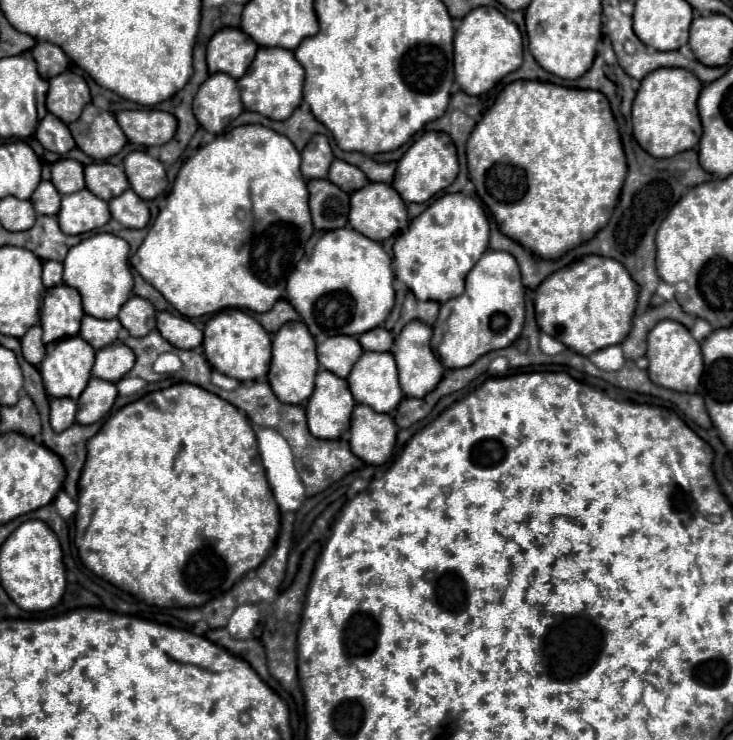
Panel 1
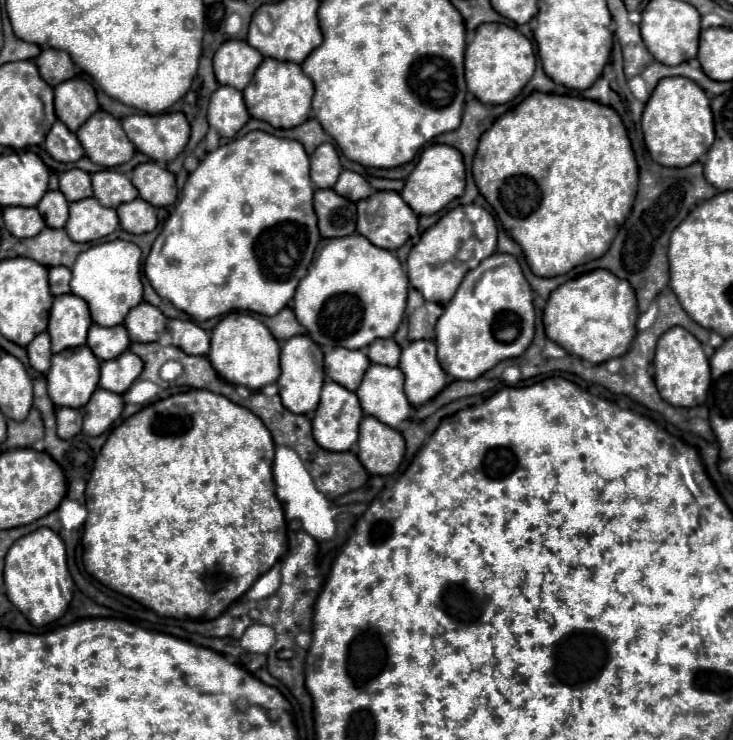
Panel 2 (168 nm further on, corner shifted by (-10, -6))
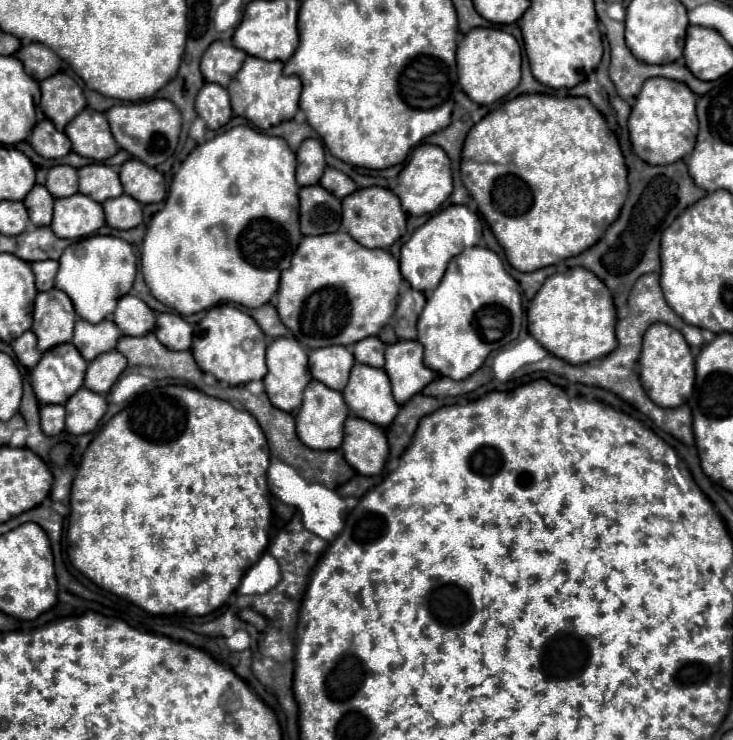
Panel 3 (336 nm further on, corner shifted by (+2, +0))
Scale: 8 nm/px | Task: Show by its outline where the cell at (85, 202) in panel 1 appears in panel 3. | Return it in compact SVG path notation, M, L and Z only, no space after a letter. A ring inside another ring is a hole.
M84 194L58 198L54 202L52 232L58 238L84 238L104 226L104 210Z

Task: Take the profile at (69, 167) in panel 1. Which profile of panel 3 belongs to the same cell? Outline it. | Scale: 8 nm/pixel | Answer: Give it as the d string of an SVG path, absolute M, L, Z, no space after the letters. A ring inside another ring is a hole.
M52 166L48 170L46 188L54 198L66 198L78 192L78 176L72 166Z

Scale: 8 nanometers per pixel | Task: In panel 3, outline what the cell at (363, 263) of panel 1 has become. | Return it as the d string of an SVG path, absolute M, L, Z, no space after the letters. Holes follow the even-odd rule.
M338 230L334 234L320 236L304 236L296 254L292 256L292 264L284 270L280 278L278 290L278 314L286 328L292 330L296 340L306 348L322 348L332 344L352 346L360 338L376 336L394 314L398 286L402 282L398 260L382 248L366 248L358 244L346 230Z

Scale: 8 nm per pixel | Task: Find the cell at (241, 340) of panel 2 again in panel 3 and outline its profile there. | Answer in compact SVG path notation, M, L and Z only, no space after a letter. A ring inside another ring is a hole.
M230 304L214 306L206 316L194 326L192 354L202 372L214 374L220 382L230 386L240 386L252 380L262 380L266 376L266 336L260 326L240 308Z

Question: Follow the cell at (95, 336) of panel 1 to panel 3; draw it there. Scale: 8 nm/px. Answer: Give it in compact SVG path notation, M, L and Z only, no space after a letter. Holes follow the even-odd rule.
M106 318L104 322L98 322L98 324L78 320L74 326L72 344L80 350L82 358L90 362L92 358L96 358L100 354L114 350L120 336L122 336L120 328L110 318Z

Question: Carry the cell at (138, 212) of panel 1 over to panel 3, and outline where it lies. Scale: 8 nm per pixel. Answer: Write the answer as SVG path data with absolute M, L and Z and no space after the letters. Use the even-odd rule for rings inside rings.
M122 194L120 198L112 198L102 204L106 222L118 230L130 230L142 224L142 204L136 202L132 196Z

